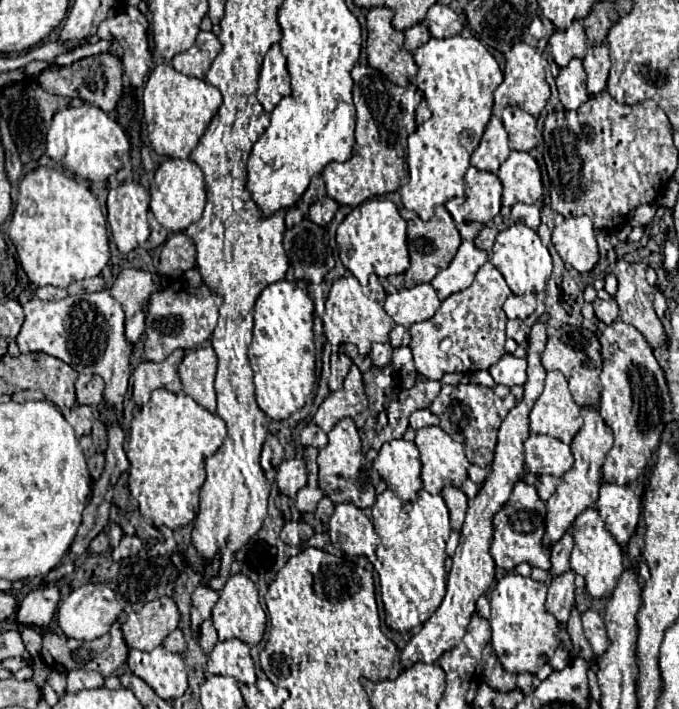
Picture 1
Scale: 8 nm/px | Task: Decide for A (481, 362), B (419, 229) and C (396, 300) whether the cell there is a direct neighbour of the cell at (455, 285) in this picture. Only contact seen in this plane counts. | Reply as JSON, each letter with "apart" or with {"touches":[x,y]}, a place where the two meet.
{"A":{"touches":[469,285]},"B":{"touches":[448,264]},"C":{"touches":[436,291]}}

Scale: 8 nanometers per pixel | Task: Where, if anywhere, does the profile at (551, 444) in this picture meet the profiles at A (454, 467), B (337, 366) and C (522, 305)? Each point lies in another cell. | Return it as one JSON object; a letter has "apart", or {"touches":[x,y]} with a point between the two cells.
{"A":"apart","B":"apart","C":"apart"}

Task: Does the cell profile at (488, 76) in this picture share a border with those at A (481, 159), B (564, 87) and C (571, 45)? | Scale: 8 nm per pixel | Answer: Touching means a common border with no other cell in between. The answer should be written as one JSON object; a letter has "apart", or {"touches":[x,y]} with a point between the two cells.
{"A":{"touches":[480,139]},"B":"apart","C":"apart"}

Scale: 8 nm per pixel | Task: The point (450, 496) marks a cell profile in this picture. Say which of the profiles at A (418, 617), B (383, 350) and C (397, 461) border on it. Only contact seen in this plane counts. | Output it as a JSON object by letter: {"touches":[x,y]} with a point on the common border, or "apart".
{"A":{"touches":[448,510]},"B":"apart","C":"apart"}

